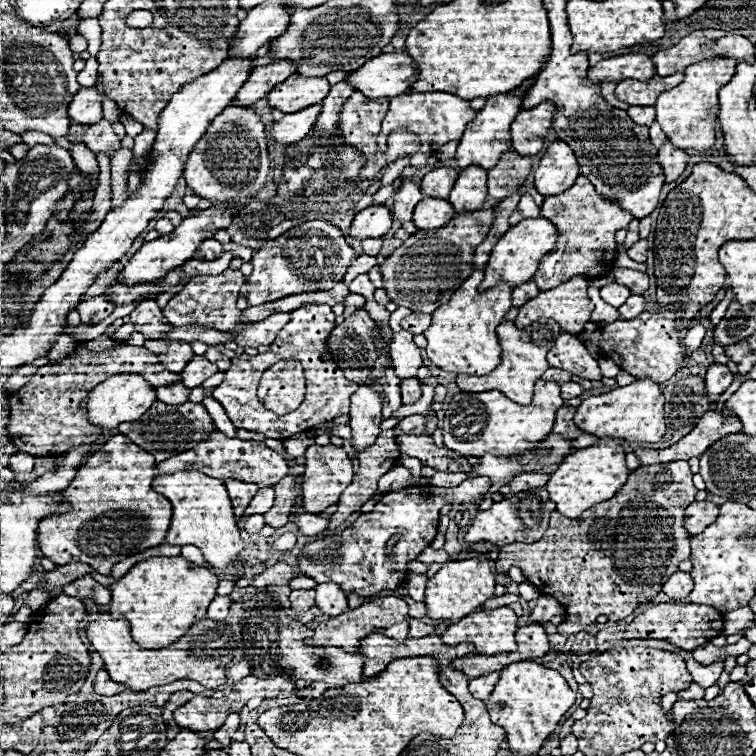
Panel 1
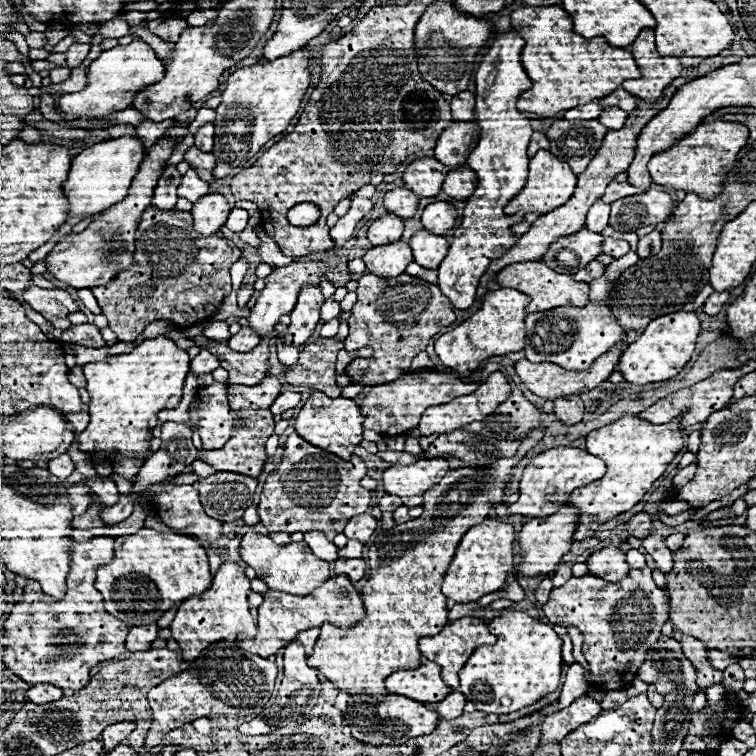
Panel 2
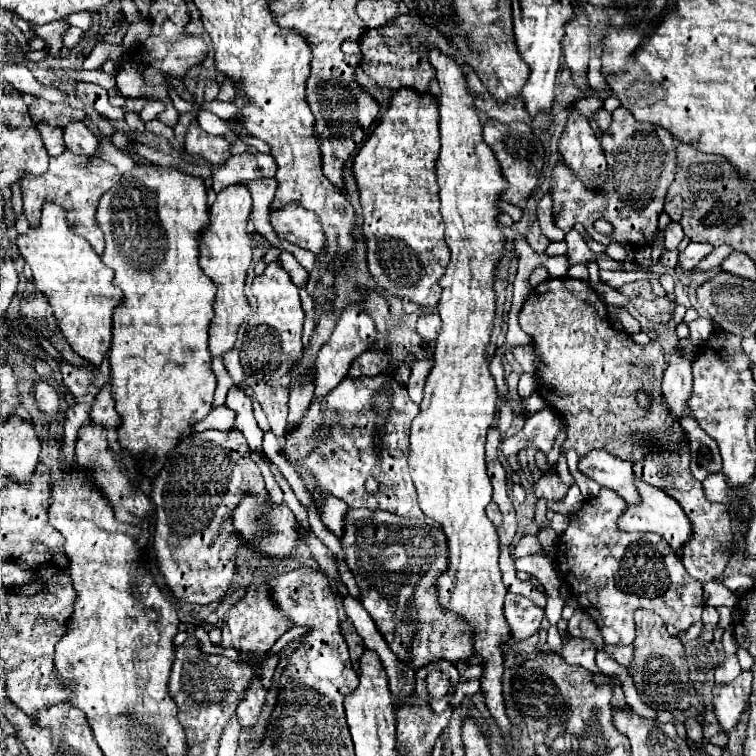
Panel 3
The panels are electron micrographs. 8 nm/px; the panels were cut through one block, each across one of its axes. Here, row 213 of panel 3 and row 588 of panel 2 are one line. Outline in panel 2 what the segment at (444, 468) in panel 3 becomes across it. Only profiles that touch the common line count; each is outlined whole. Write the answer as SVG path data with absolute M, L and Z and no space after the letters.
M486 518L484 522L472 526L462 536L456 554L450 562L450 568L444 576L442 582L444 596L452 598L454 602L466 604L466 602L476 602L478 598L500 590L506 582L508 572L514 568L512 542L514 542L514 526L508 522L496 522Z

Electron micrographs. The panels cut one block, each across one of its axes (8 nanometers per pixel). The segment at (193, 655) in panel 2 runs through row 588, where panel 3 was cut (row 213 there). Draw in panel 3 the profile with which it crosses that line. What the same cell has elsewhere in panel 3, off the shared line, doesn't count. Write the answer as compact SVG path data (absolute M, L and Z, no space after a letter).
M230 184L226 186L218 196L216 202L208 208L210 224L204 228L198 250L200 258L198 264L202 266L204 274L212 278L216 284L216 298L214 298L214 320L210 320L210 354L224 354L230 348L234 348L236 332L242 324L242 320L252 312L246 304L244 296L244 280L246 270L252 260L252 242L248 236L248 218L252 212L252 198L244 184Z

